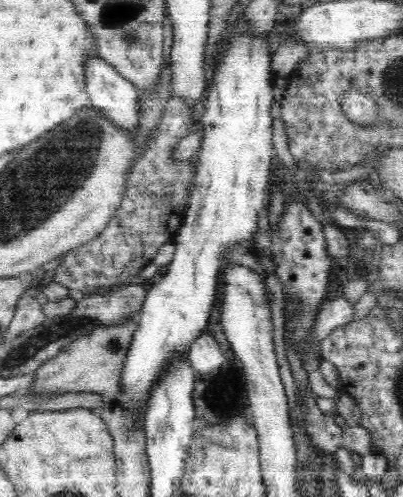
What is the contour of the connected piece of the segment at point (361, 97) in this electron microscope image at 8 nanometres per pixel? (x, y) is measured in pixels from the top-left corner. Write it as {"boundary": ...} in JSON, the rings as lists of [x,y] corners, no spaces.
{"boundary":[[[354,90],[347,92],[341,100],[342,113],[350,119],[351,122],[360,124],[360,126],[375,126],[379,122],[379,107],[367,96],[367,93]]]}

